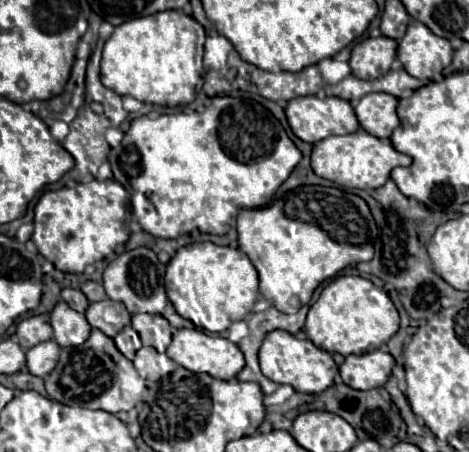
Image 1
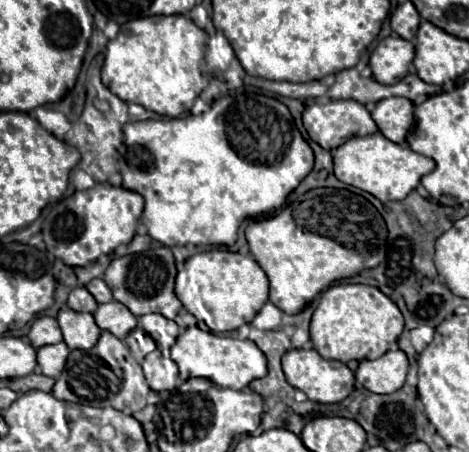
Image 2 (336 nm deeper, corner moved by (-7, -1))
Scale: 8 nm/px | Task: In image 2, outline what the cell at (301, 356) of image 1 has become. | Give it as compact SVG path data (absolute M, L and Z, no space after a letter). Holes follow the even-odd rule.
M292 349L282 359L284 375L288 383L306 393L314 403L340 403L354 391L354 373L340 361L326 361L314 349Z

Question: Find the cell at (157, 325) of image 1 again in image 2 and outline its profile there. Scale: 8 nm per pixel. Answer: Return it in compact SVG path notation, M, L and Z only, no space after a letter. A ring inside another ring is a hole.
M160 313L142 315L140 323L142 323L142 329L146 333L150 333L150 337L158 343L158 349L164 355L168 355L168 349L174 345L176 337L180 335L180 327L174 321L170 321L164 315L160 315Z

